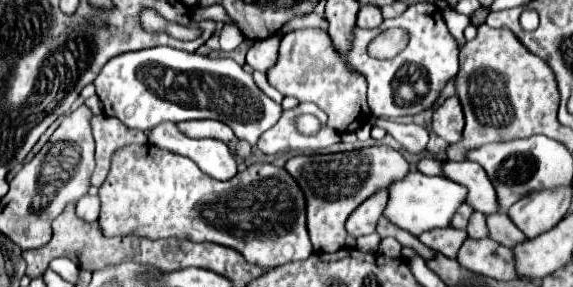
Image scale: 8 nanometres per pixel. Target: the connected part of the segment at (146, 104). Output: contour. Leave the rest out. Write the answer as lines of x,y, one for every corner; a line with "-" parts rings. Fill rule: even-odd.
170,46
114,56
100,70
94,86
106,116
116,116
128,128
144,132
162,122
212,118
228,124
240,140
254,146
262,132
278,122
282,112
282,106
262,94
252,74
232,58
208,58

